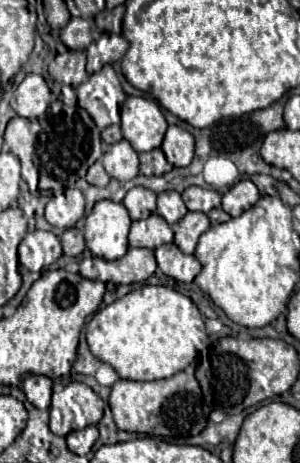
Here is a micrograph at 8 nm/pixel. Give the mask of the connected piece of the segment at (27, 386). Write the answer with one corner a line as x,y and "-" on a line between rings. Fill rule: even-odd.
30,375
26,377
22,385
26,399
36,405
38,409
48,409
50,407
50,395
52,395
52,379
44,375

